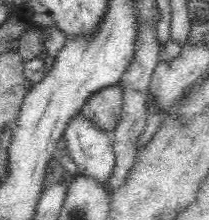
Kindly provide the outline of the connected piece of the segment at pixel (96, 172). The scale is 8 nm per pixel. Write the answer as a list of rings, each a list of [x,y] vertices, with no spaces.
[[[79,111],[65,127],[62,138],[67,140],[67,147],[69,155],[73,158],[73,161],[77,163],[77,175],[87,176],[88,178],[95,178],[100,184],[102,184],[109,196],[113,194],[113,190],[108,188],[109,178],[113,172],[116,156],[112,149],[112,135],[97,127],[95,123],[87,121],[87,117],[83,115],[82,111]]]

